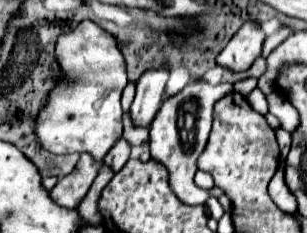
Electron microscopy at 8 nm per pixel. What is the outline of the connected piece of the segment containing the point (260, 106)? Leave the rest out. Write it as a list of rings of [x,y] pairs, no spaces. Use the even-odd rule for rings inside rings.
[[[255,88],[255,90],[249,94],[247,102],[251,104],[251,108],[253,108],[253,110],[257,110],[257,112],[259,112],[259,114],[263,114],[263,116],[269,112],[267,98],[265,98],[265,94],[263,94],[259,88]]]

